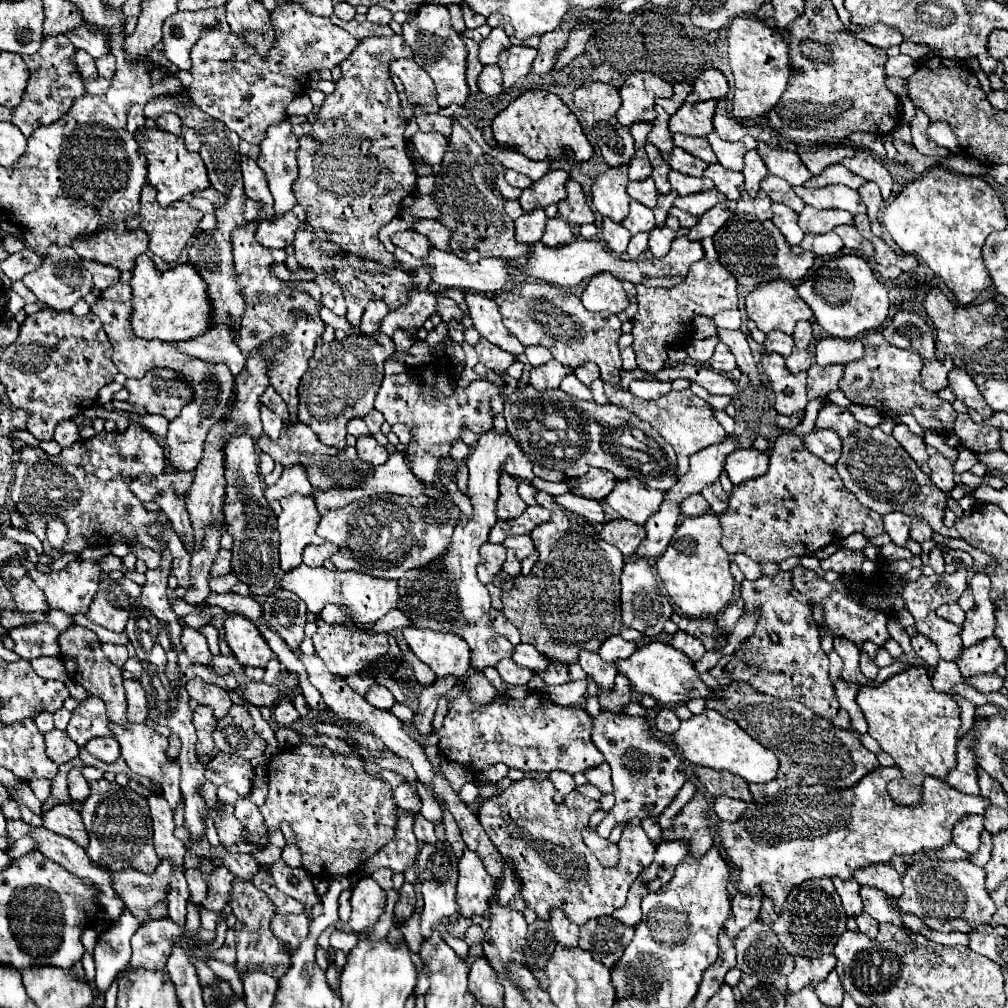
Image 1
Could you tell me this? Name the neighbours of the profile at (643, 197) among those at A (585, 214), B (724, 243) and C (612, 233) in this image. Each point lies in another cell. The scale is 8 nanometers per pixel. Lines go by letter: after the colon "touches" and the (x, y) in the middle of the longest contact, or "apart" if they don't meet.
A: apart
B: apart
C: apart

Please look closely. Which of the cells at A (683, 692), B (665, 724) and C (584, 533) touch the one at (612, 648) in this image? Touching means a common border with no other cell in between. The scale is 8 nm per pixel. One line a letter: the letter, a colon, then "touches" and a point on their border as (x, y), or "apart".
A: touches (627, 657)
B: apart
C: touches (606, 639)

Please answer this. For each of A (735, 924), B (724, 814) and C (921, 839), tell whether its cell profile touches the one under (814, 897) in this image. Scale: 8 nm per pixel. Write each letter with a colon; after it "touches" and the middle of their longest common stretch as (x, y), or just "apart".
A: touches (759, 908)
B: apart
C: touches (790, 891)

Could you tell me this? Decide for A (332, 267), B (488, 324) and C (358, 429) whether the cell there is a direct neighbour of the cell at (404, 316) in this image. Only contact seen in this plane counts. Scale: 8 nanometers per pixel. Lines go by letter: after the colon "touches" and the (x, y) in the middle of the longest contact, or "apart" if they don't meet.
A: touches (404, 303)
B: apart
C: apart

